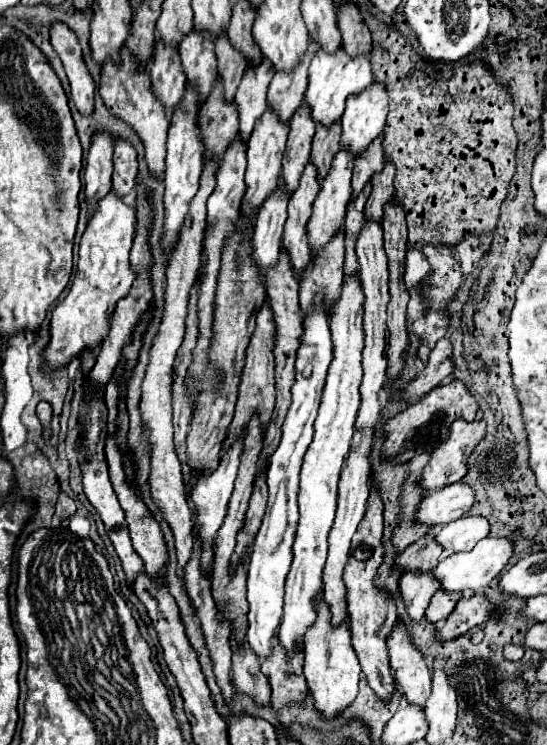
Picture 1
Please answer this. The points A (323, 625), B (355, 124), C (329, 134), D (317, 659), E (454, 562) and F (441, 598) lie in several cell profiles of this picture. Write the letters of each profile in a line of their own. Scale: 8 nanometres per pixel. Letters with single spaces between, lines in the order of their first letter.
A D
B
C
E
F

